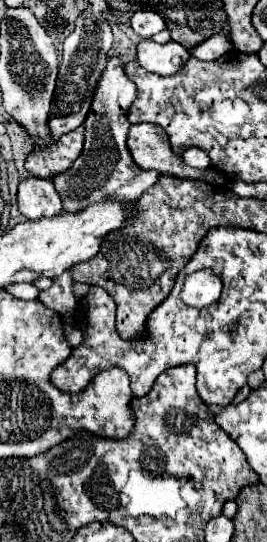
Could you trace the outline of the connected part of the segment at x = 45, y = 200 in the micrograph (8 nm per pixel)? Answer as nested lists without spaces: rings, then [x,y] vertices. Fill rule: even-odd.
[[[26,178],[18,186],[18,208],[26,218],[38,220],[60,214],[62,202],[50,180]]]

